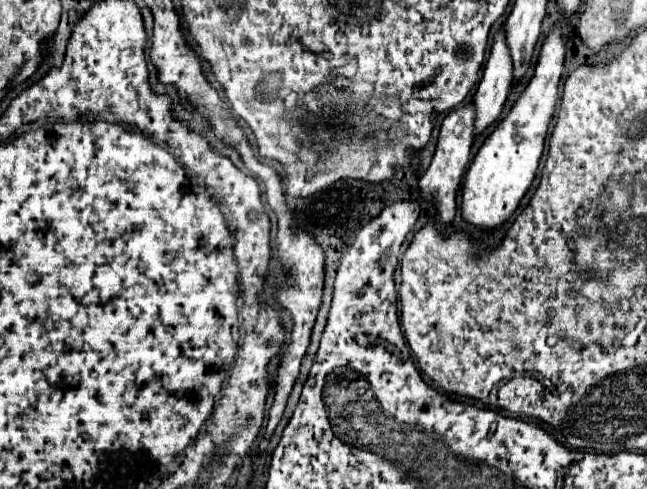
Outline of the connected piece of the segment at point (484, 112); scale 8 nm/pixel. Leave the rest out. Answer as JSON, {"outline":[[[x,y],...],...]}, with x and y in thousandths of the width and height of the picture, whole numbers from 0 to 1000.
{"outline":[[[770,61],[745,164],[739,168],[739,184],[730,204],[736,225],[733,274],[745,274],[754,258],[760,258],[770,245],[788,180],[791,180],[791,119],[782,98],[779,61]]]}

